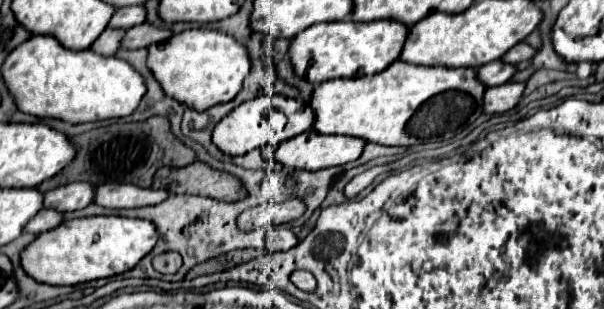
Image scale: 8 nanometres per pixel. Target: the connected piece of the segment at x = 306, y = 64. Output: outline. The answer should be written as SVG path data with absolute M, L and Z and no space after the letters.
M352 19L316 23L292 39L290 61L296 75L306 77L310 83L322 83L338 77L376 75L400 59L404 37L408 37L408 25L390 19L370 23L360 23Z

